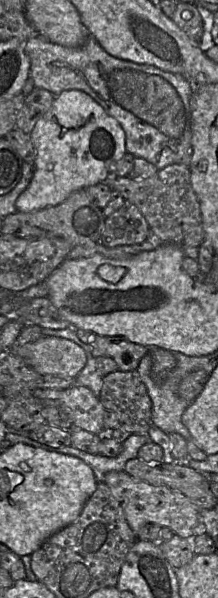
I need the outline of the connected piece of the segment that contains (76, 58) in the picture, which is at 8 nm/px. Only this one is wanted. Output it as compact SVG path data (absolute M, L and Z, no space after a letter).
M35 35L24 42L24 50L29 58L30 78L35 87L48 90L55 96L72 89L88 94L122 127L125 133L126 152L147 160L157 170L171 164L189 167L192 155L190 101L194 85L184 76L163 71L152 65L137 64L113 57L92 36L88 36L82 45L72 48Z

